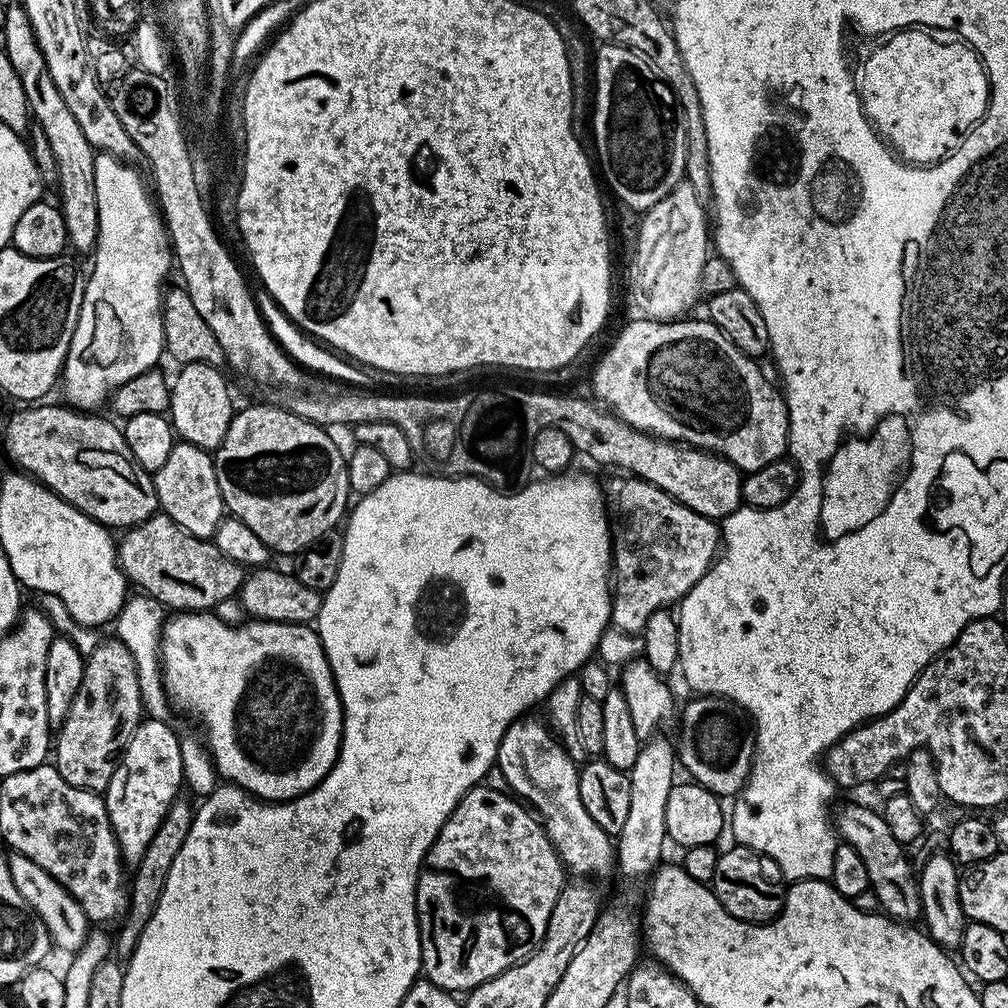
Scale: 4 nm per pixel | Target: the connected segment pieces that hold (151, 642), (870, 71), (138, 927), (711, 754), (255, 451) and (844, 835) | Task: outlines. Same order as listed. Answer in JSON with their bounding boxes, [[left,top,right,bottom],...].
[[114,594,170,721],[858,26,990,166],[114,798,194,962],[678,694,756,798],[214,404,349,554],[834,804,922,922]]

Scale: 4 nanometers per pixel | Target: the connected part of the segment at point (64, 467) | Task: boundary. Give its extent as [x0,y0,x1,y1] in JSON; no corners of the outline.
[4,402,160,530]

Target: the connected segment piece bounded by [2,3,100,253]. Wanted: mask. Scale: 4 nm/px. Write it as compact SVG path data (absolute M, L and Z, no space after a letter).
M16 3L7 5L3 11L6 14L6 42L2 45L2 50L10 58L18 78L22 78L22 90L26 90L31 119L42 126L42 131L50 141L50 150L54 150L54 162L58 162L58 207L66 222L69 245L80 252L91 253L96 247L100 229L98 194L94 191L94 162L98 153L86 134L82 134L82 126L78 126L78 121L74 114L70 114L66 102L62 102L62 94L58 94L58 86L54 86L54 78L50 78L46 58L38 46L24 7Z

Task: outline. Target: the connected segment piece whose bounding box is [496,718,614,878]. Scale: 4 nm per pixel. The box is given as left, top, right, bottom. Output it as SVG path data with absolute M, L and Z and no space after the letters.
M532 718L516 720L506 730L496 755L498 772L500 768L505 782L509 784L507 787L542 817L544 831L552 839L561 864L571 875L572 872L576 875L573 877L604 876L614 868L614 844L602 826L586 814L586 806L582 806L582 798L578 794L578 764L568 756L561 741L543 719L528 719Z

